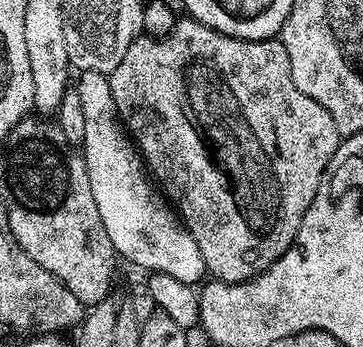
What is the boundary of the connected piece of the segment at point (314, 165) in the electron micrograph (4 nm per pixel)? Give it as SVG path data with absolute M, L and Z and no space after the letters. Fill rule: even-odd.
M180 19L169 37L136 37L126 50L126 55L122 55L122 63L118 63L118 67L114 67L114 71L108 74L108 82L110 91L114 94L114 107L120 114L128 136L140 150L149 174L158 182L165 198L174 206L190 235L194 235L194 243L198 243L198 251L202 251L205 270L215 280L228 281L232 285L239 281L248 281L251 277L257 277L259 273L267 271L294 243L298 227L302 227L302 219L310 203L314 203L314 195L318 195L318 183L322 183L322 175L342 140L338 127L334 127L334 119L330 119L330 111L314 103L310 95L302 95L302 91L298 91L294 75L290 75L290 55L286 55L284 44L279 39L238 39L214 31L201 21Z

